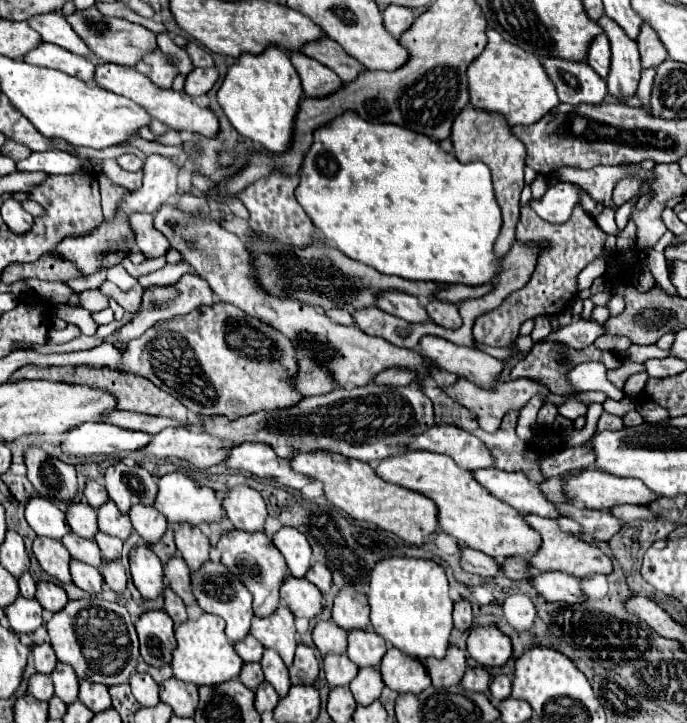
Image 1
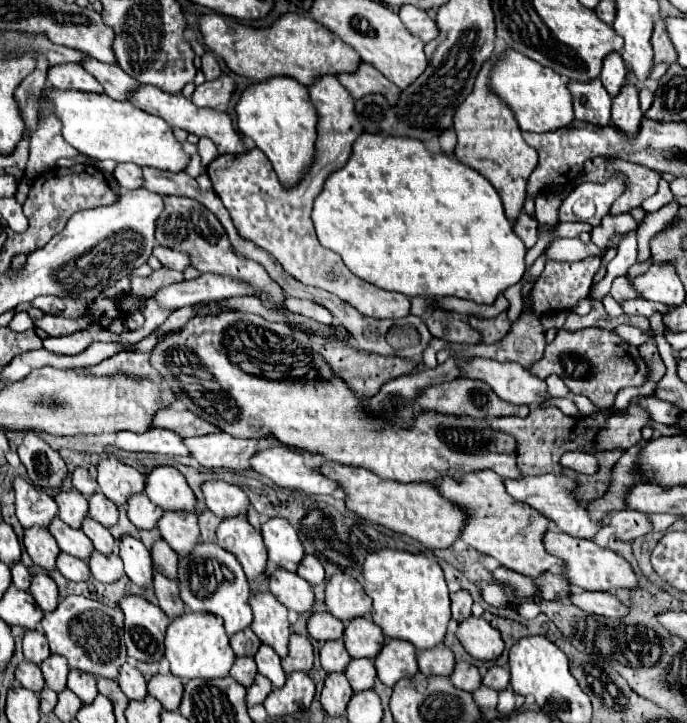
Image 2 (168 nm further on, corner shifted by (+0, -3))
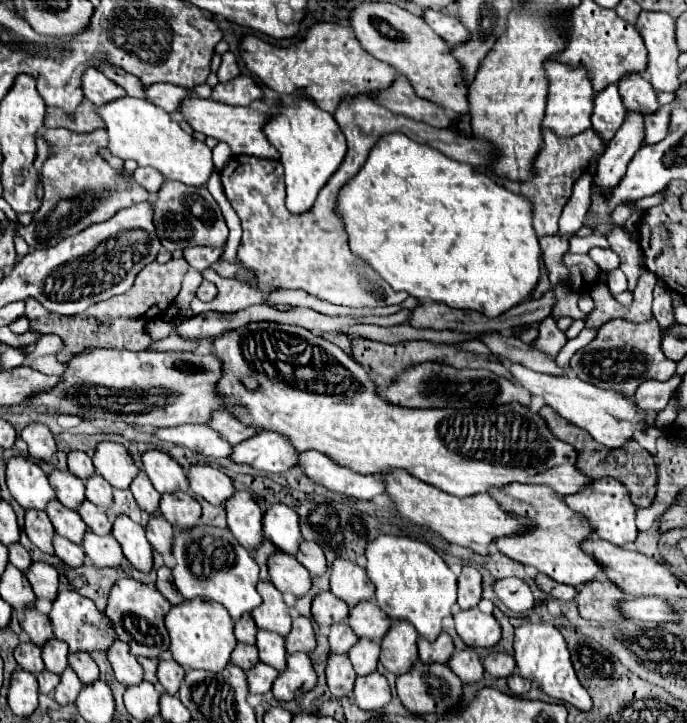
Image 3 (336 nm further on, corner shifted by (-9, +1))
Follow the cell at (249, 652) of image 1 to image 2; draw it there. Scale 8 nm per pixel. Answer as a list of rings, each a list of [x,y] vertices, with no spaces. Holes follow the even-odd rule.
[[[247,627],[247,629],[243,629],[243,631],[235,633],[235,635],[231,635],[231,647],[233,647],[233,651],[235,651],[237,657],[245,657],[245,655],[253,657],[257,653],[259,645],[261,645],[261,641],[253,635],[251,627]]]

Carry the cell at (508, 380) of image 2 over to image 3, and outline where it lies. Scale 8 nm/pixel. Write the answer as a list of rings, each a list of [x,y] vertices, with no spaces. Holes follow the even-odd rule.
[[[512,363],[508,367],[508,371],[510,371],[514,383],[522,385],[532,395],[544,397],[546,405],[552,407],[552,411],[556,411],[560,417],[576,423],[578,427],[590,431],[590,435],[606,447],[622,447],[628,439],[634,437],[634,431],[638,431],[638,429],[644,431],[644,417],[638,415],[636,405],[630,397],[616,395],[616,391],[598,389],[576,377],[556,377],[556,375],[536,373],[528,367],[522,367],[520,363]]]

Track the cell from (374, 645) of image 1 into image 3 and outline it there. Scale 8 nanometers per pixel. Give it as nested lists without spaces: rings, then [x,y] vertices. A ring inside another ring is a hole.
[[[364,601],[358,603],[354,609],[350,609],[350,627],[360,639],[368,639],[374,643],[380,643],[384,635],[390,629],[390,619],[376,607],[374,601]]]

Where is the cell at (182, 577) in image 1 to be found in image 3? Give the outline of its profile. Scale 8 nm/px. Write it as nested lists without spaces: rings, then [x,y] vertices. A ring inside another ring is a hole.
[[[154,515],[146,527],[146,535],[150,545],[160,553],[160,555],[170,555],[172,553],[172,545],[174,545],[174,529],[172,525],[160,517]]]

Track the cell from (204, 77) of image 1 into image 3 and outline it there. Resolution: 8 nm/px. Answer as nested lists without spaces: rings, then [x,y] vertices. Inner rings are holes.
[[[238,75],[228,83],[218,83],[216,87],[212,87],[212,101],[218,103],[226,103],[226,105],[242,105],[248,107],[254,99],[260,99],[262,91],[256,85],[256,81],[252,77],[246,75]]]

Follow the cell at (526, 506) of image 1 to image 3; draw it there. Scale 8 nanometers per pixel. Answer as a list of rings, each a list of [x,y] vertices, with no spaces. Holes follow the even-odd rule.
[[[602,477],[602,479],[594,479],[592,483],[588,483],[584,489],[580,489],[574,495],[566,495],[564,503],[568,503],[568,507],[576,513],[580,513],[582,517],[586,517],[592,525],[592,533],[598,535],[600,539],[606,539],[614,545],[626,545],[632,543],[636,539],[636,525],[634,525],[634,505],[628,499],[628,491],[626,487],[610,477]]]

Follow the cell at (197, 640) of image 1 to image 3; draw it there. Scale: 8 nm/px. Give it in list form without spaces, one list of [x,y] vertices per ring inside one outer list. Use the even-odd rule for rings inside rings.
[[[192,599],[172,607],[166,615],[166,629],[170,633],[170,653],[174,661],[186,671],[222,671],[230,663],[230,655],[238,643],[234,637],[234,621],[230,619],[228,609],[224,609],[220,603],[212,603],[206,599]]]

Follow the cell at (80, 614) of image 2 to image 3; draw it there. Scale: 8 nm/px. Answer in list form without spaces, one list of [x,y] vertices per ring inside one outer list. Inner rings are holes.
[[[62,589],[58,593],[58,597],[52,603],[50,621],[52,621],[52,627],[54,627],[54,637],[64,641],[70,647],[70,653],[80,653],[80,651],[108,653],[110,645],[118,639],[118,635],[116,635],[116,631],[112,627],[112,621],[102,611],[96,609],[92,599],[82,597],[76,591]]]

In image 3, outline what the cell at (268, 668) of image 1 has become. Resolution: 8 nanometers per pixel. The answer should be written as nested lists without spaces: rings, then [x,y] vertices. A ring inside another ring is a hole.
[[[258,631],[256,647],[260,651],[262,663],[274,667],[276,671],[286,669],[286,649],[284,649],[284,639],[280,635],[268,633],[268,631]]]

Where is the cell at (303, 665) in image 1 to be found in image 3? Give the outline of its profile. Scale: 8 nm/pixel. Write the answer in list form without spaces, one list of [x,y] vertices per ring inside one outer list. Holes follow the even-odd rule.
[[[296,617],[290,635],[286,637],[286,653],[312,653],[316,649],[316,637],[312,621],[306,617]]]

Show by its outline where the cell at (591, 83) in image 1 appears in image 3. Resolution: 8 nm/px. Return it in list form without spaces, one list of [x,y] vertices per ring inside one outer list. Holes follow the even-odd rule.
[[[608,85],[594,97],[592,127],[608,143],[626,119],[626,107],[618,95],[618,85]]]

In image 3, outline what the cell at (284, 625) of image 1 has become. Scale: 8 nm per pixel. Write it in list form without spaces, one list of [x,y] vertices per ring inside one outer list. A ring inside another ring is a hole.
[[[260,581],[258,593],[264,599],[262,605],[256,607],[256,611],[252,613],[258,629],[286,637],[292,629],[292,615],[290,615],[290,607],[282,599],[282,593],[270,581]]]

